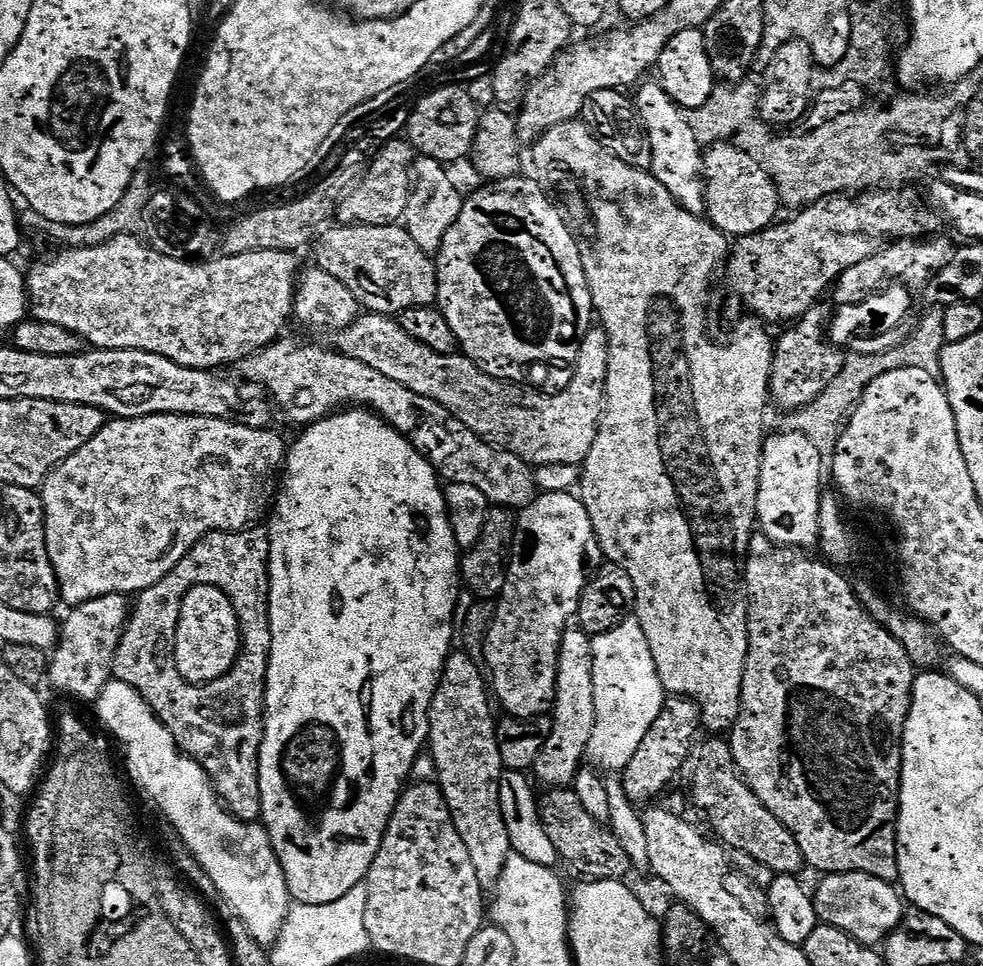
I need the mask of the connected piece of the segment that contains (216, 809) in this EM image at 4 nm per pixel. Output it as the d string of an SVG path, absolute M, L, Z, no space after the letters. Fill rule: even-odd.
M111 679L102 690L94 707L100 720L112 731L111 739L124 747L124 756L128 759L128 772L136 779L136 784L160 807L160 812L172 823L180 840L192 851L194 859L200 863L208 880L220 891L220 896L229 904L231 915L236 916L246 926L246 930L262 946L272 946L280 937L290 907L288 883L280 860L268 837L267 828L256 822L237 820L233 813L224 807L221 797L217 796L211 778L205 774L203 766L191 760L174 742L166 726L152 713L150 705L130 686L121 680Z

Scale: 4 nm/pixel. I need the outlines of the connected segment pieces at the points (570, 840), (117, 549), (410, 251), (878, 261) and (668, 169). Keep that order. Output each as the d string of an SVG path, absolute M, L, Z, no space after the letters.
M553 787L545 791L545 796L541 795L538 800L538 811L540 820L544 823L546 834L550 834L550 842L554 842L554 850L561 861L564 860L576 872L581 872L581 877L588 880L623 880L629 879L628 874L633 871L629 855L626 850L622 850L622 845L618 842L612 829L608 826L599 824L578 802L578 794L571 787Z
M143 416L142 418L134 418L133 420L122 420L112 418L105 423L102 430L98 430L98 434L94 434L94 438L90 438L90 442L86 442L86 446L82 446L82 450L78 450L74 454L70 454L70 458L63 460L59 466L52 469L47 476L44 477L42 485L42 497L44 500L45 510L45 542L48 547L49 557L53 562L55 583L60 583L60 596L68 603L68 606L88 603L92 599L102 598L103 596L119 596L121 594L139 594L144 592L150 586L154 586L158 582L162 582L162 578L166 578L166 574L170 574L170 570L174 570L174 566L178 566L178 562L182 562L182 558L186 558L188 551L197 544L203 536L209 536L211 532L242 532L249 527L260 516L260 512L267 513L273 507L274 497L278 492L278 477L281 475L282 469L286 463L286 443L278 433L272 432L268 428L251 428L245 424L238 424L234 420L223 420L222 418L210 418L209 416Z
M337 223L317 235L315 267L338 278L354 294L361 309L369 313L399 314L412 308L430 308L437 303L438 278L431 255L423 252L400 224L362 226Z
M938 237L897 240L885 245L882 251L876 252L865 262L860 262L844 271L832 290L835 305L837 307L853 307L857 304L863 304L870 295L895 282L899 282L914 294L918 290L925 291L933 275L948 265L950 259L954 258L957 249L955 243L952 244L948 239Z
M650 81L639 85L638 96L634 98L637 115L650 142L652 160L650 171L687 212L703 213L705 211L704 186L701 183L703 153L696 138L696 130L691 121L689 124L684 120L681 109L673 103L664 88L657 81Z

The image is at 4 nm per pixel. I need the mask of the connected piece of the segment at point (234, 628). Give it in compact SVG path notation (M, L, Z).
M198 585L181 602L174 633L174 672L190 690L208 690L226 680L244 658L244 638L234 614L231 598L221 588Z

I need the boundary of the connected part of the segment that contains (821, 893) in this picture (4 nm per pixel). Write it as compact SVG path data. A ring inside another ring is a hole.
M834 872L823 877L824 880L814 890L814 901L819 923L829 924L846 934L850 934L860 944L869 946L883 945L884 941L899 927L906 915L906 900L898 891L895 883L861 872Z

